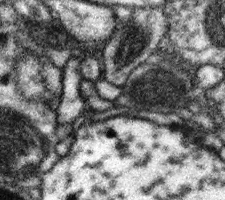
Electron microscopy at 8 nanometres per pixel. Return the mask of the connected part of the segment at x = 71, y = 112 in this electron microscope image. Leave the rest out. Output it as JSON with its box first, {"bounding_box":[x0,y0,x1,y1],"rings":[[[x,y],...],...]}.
{"bounding_box":[56,57,87,124],"rings":[[[71,57],[63,70],[62,96],[59,107],[56,110],[57,119],[61,124],[73,124],[79,117],[87,104],[79,92],[79,83],[82,75],[80,73],[79,58]]]}

